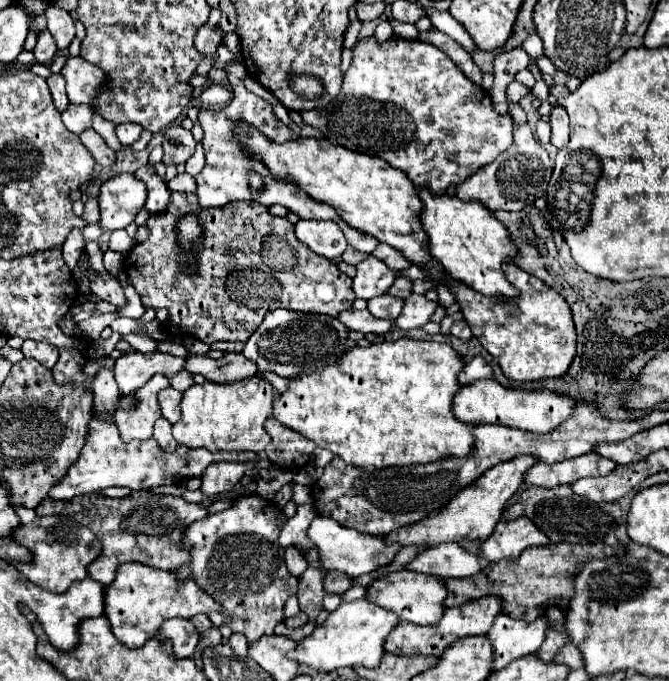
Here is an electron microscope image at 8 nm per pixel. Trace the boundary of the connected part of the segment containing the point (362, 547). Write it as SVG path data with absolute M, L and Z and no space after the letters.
M316 515L314 521L310 523L308 529L308 537L316 543L318 551L320 551L320 559L322 559L322 567L326 571L336 569L336 571L344 571L350 577L360 577L366 573L372 573L378 567L390 565L394 561L394 557L398 555L398 551L402 549L402 545L394 545L394 543L386 543L384 537L380 535L368 535L368 533L358 533L350 527L338 525L334 519L330 517L322 517Z

